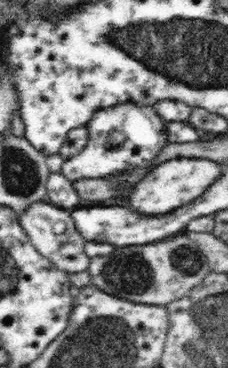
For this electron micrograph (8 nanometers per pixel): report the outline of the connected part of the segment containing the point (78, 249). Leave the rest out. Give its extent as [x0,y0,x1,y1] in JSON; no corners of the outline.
[18,201,89,273]

